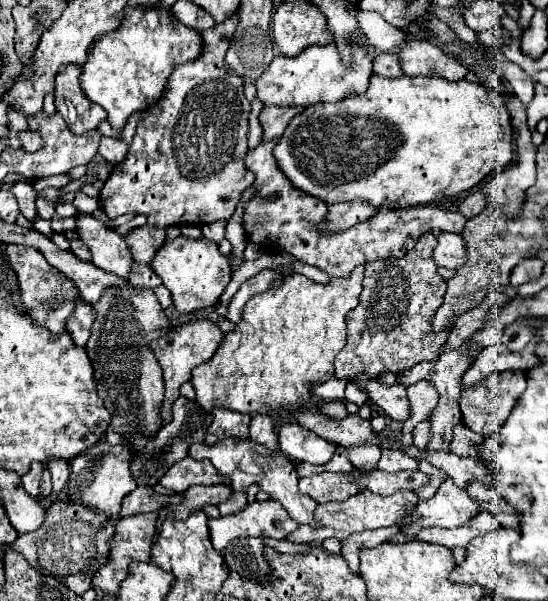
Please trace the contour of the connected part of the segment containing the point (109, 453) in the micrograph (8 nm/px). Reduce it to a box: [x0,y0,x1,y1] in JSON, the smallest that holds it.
[69,442,137,516]

